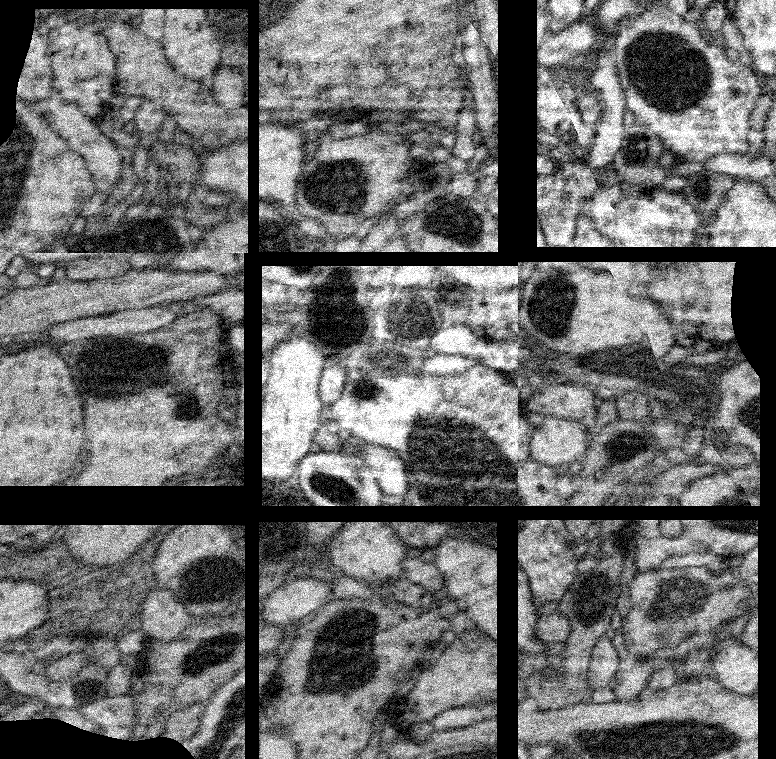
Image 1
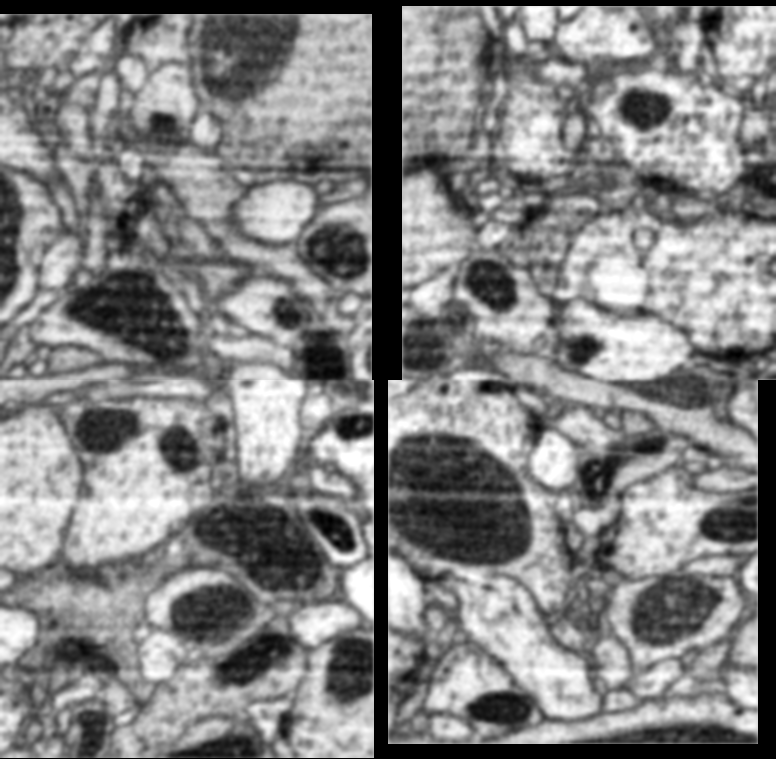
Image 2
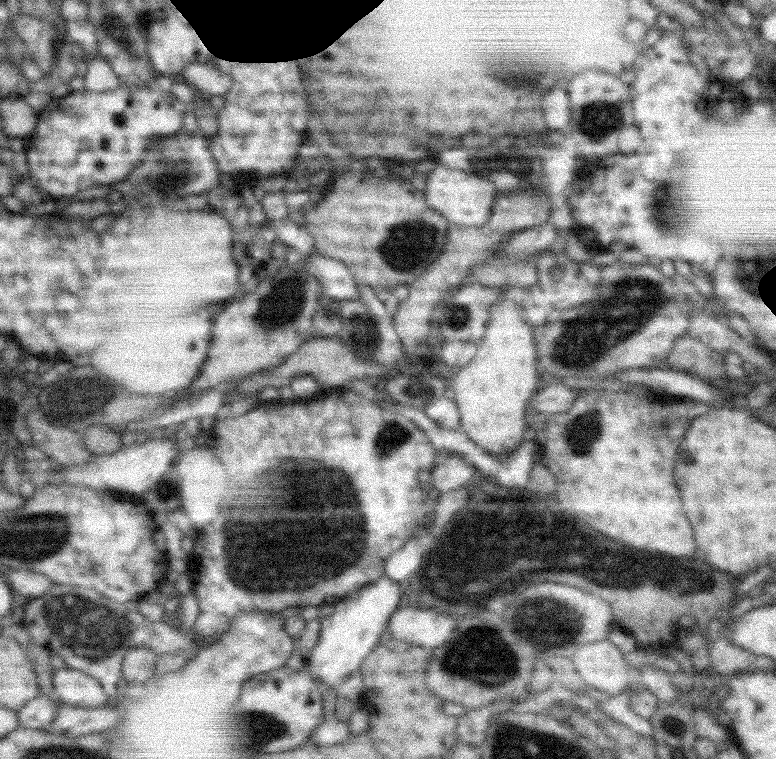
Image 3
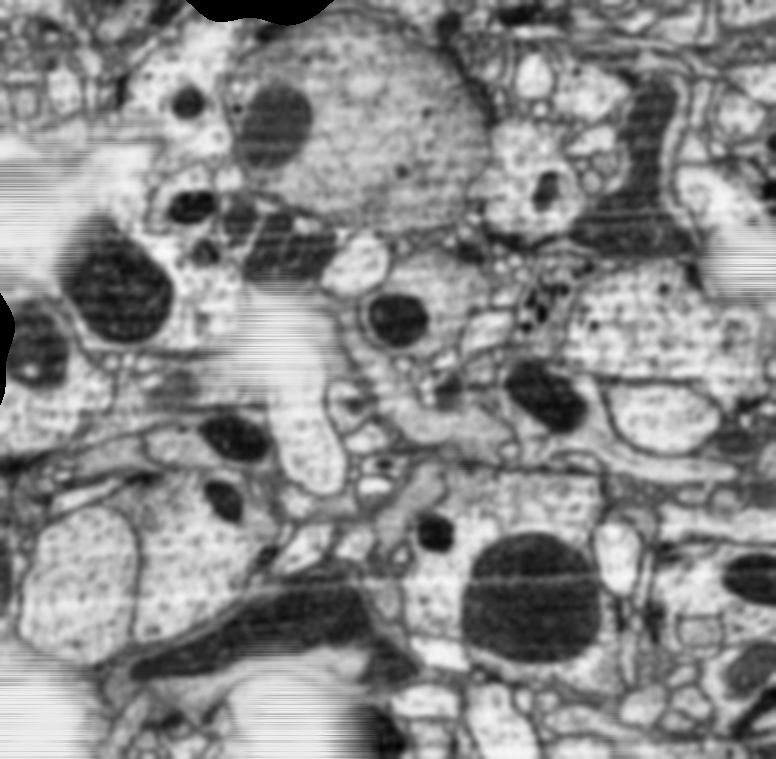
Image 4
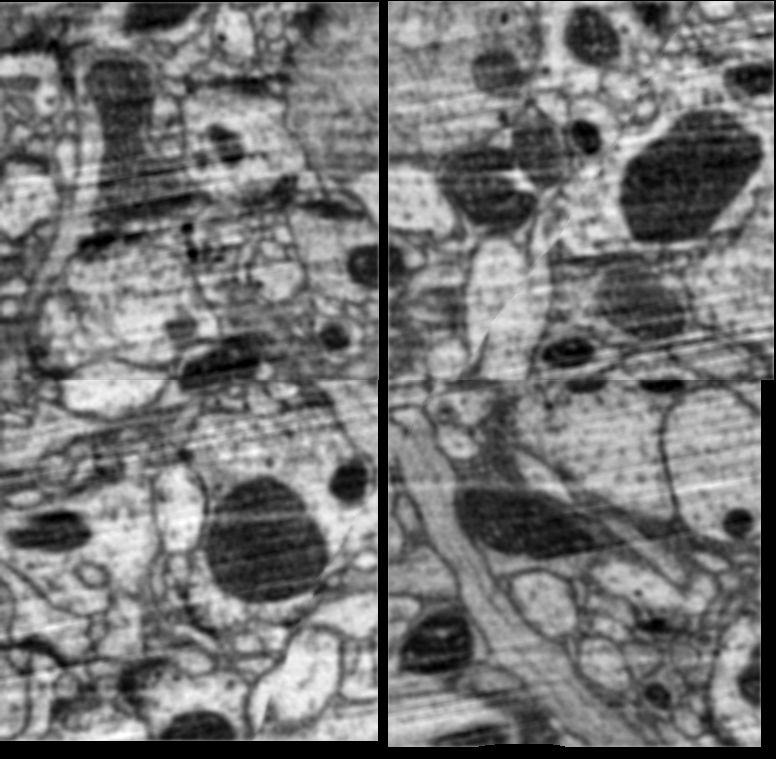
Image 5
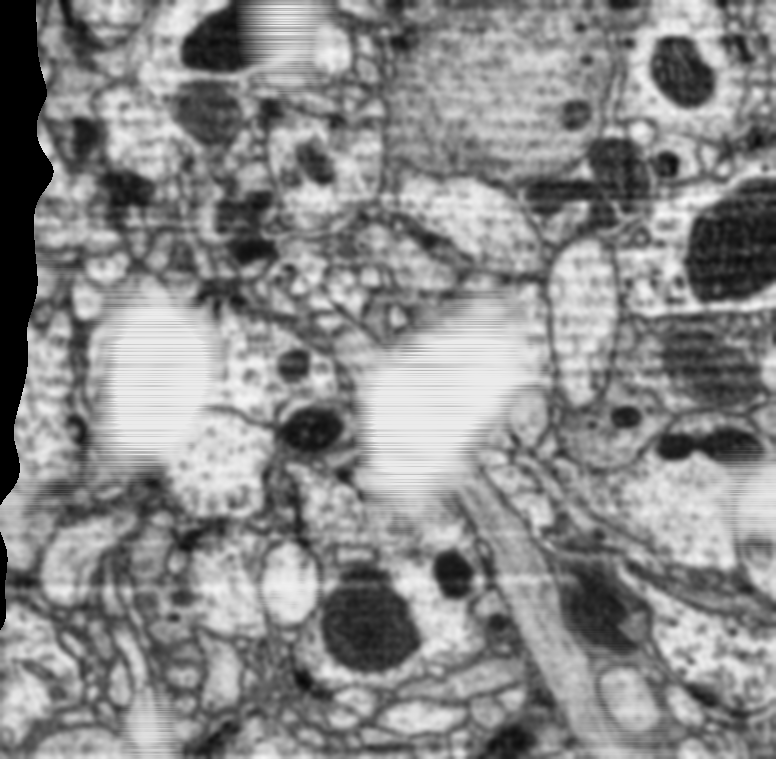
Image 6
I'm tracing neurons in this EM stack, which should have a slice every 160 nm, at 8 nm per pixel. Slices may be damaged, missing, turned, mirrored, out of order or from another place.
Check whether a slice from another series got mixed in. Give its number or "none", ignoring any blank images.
none

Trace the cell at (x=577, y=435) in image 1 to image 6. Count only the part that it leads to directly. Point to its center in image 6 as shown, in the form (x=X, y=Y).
(x=291, y=573)

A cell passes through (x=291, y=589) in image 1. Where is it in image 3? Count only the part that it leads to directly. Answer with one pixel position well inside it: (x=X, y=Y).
(x=425, y=628)

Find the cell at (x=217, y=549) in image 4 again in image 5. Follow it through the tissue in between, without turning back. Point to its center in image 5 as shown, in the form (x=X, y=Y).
(x=602, y=423)

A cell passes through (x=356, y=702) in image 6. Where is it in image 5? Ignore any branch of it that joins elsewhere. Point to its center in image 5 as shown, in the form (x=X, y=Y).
(x=276, y=638)

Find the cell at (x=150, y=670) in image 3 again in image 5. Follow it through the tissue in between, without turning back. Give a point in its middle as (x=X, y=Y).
(x=125, y=642)

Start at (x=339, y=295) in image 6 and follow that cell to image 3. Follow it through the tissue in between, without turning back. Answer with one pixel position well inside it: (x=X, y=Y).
(x=336, y=281)

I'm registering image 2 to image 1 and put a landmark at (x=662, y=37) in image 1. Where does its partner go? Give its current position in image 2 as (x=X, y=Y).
(x=631, y=59)

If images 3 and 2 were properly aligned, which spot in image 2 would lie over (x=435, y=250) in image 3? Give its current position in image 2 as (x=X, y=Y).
(x=323, y=263)

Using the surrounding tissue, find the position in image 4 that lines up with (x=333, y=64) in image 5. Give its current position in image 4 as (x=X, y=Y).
(x=433, y=116)

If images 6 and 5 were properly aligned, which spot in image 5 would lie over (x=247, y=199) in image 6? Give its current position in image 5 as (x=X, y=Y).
(x=157, y=181)

